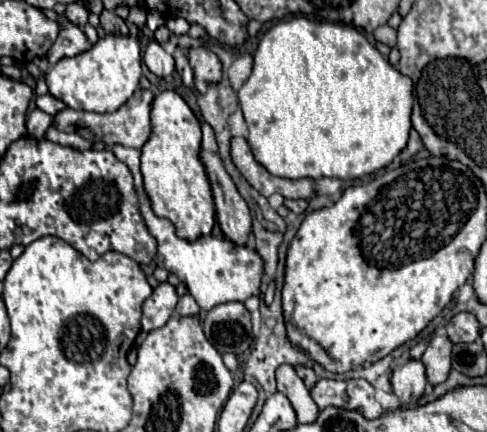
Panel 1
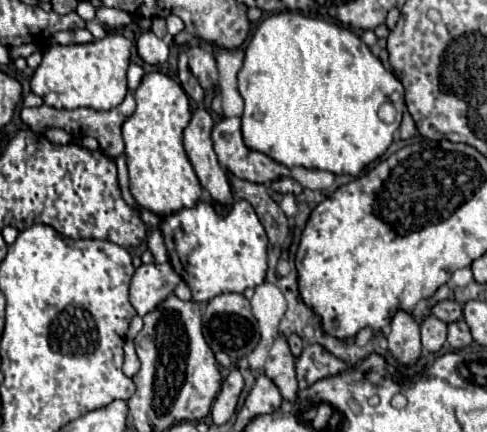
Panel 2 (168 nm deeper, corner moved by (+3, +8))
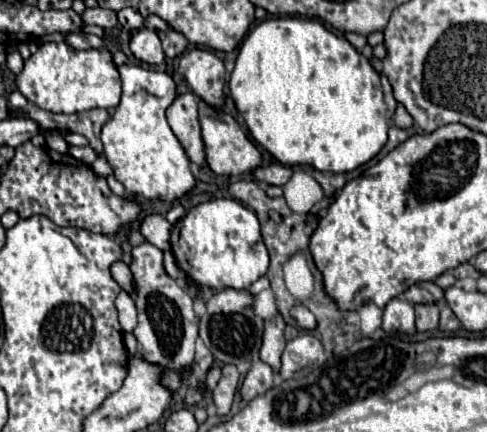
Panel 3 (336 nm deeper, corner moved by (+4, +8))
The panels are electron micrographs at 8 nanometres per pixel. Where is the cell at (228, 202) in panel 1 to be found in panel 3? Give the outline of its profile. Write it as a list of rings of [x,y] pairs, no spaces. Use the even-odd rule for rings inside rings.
[[[192,92],[178,94],[174,102],[166,110],[168,124],[180,144],[184,146],[190,160],[198,166],[204,164],[204,142],[200,136],[200,122],[198,122],[198,98]]]

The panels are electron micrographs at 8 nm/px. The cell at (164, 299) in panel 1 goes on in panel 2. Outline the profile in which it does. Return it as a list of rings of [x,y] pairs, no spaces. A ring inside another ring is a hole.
[[[143,264],[135,270],[131,280],[131,304],[139,316],[155,310],[169,294],[173,294],[175,286],[181,278],[173,272],[171,264]]]

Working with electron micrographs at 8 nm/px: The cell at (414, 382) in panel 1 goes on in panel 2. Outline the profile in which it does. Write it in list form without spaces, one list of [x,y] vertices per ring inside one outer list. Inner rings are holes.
[[[397,312],[391,322],[391,332],[387,336],[391,356],[403,366],[415,366],[421,356],[419,326],[411,314]]]

